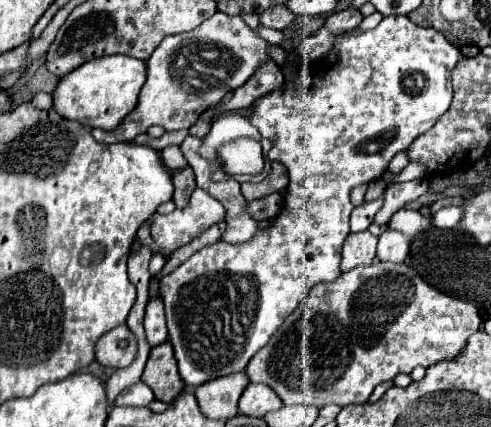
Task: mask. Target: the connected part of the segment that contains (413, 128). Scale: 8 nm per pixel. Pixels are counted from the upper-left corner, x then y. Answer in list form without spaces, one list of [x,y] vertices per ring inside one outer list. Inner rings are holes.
[[[384,17],[382,23],[370,31],[350,31],[346,35],[338,35],[332,43],[332,51],[326,55],[326,59],[322,61],[322,77],[318,83],[314,83],[306,93],[296,91],[294,85],[290,87],[290,83],[278,87],[276,91],[260,97],[254,105],[252,105],[252,113],[248,115],[250,123],[254,127],[258,127],[262,137],[272,139],[272,149],[268,151],[268,159],[270,161],[278,161],[288,169],[289,183],[286,188],[286,195],[282,201],[282,213],[278,217],[274,217],[274,221],[270,221],[268,227],[262,229],[262,233],[258,233],[258,237],[252,237],[250,241],[238,243],[238,245],[230,245],[230,243],[212,243],[202,247],[200,251],[196,251],[192,257],[188,257],[176,271],[172,271],[170,275],[160,279],[160,297],[164,301],[166,307],[166,323],[168,323],[168,339],[174,345],[174,357],[178,361],[178,369],[182,379],[186,381],[188,387],[198,387],[210,379],[216,377],[224,377],[230,373],[238,373],[244,371],[248,361],[268,343],[268,339],[274,335],[274,331],[284,323],[284,319],[294,313],[298,309],[298,305],[302,303],[302,299],[306,297],[306,293],[310,291],[310,287],[314,287],[316,283],[326,283],[326,281],[334,281],[336,277],[340,277],[340,259],[342,259],[342,243],[350,233],[350,225],[348,225],[348,217],[354,209],[354,205],[350,203],[350,191],[358,185],[370,183],[374,179],[380,179],[382,173],[386,171],[390,159],[398,153],[410,147],[410,143],[426,133],[436,121],[438,117],[442,117],[446,113],[446,109],[450,107],[452,101],[452,83],[450,83],[450,73],[454,69],[454,65],[460,61],[462,53],[456,45],[452,45],[440,31],[434,29],[426,29],[426,27],[418,27],[414,25],[408,17]]]

